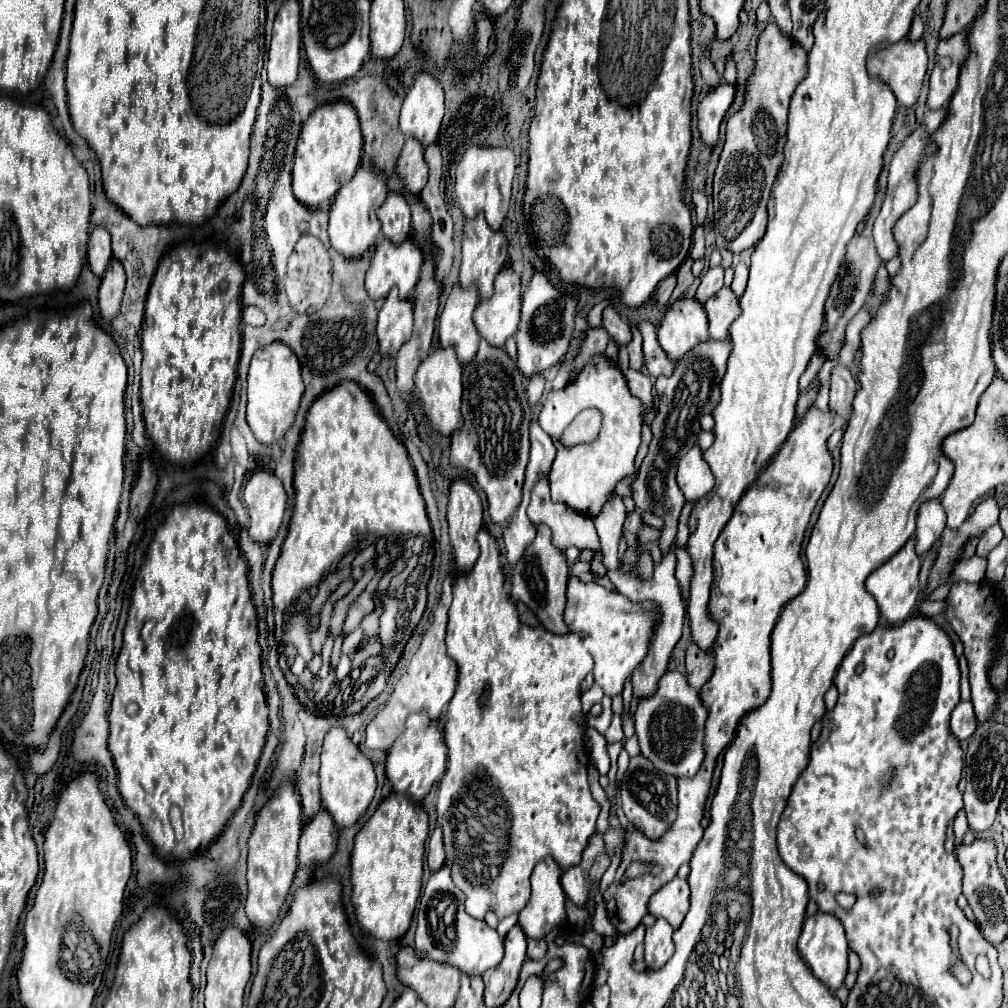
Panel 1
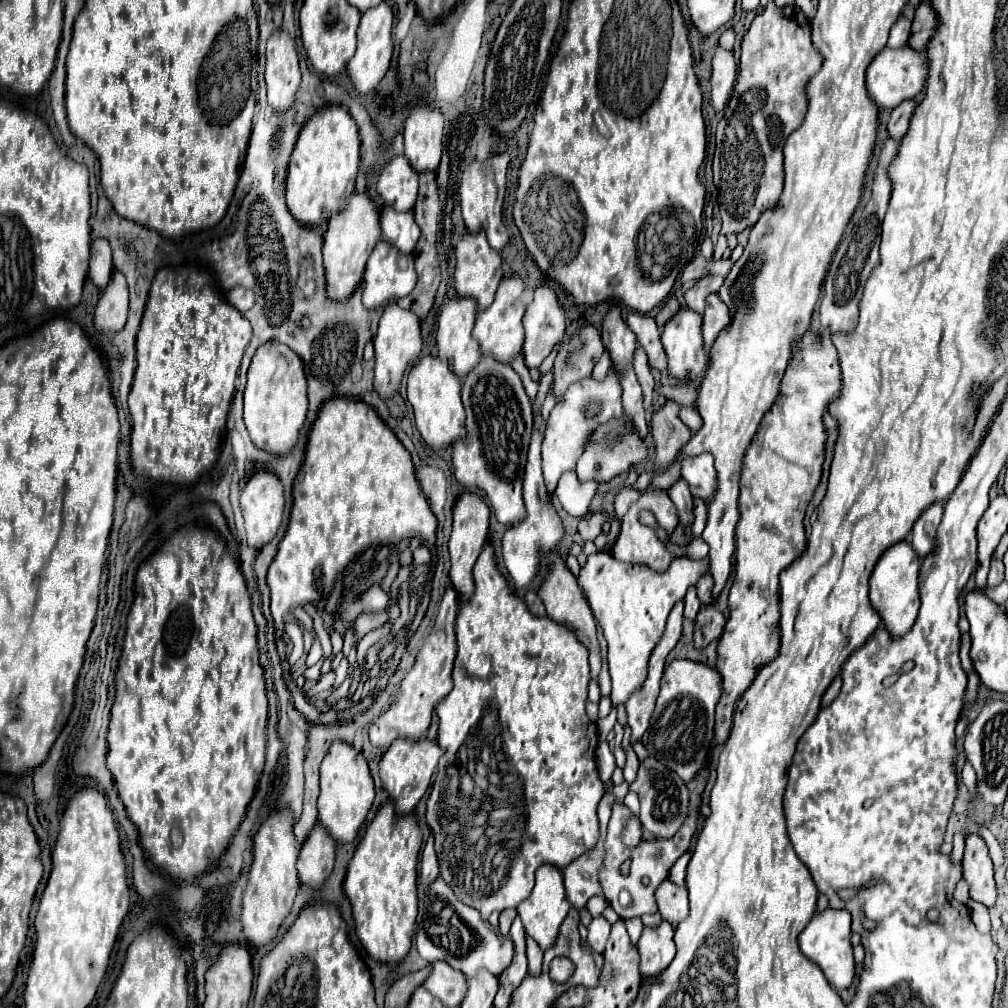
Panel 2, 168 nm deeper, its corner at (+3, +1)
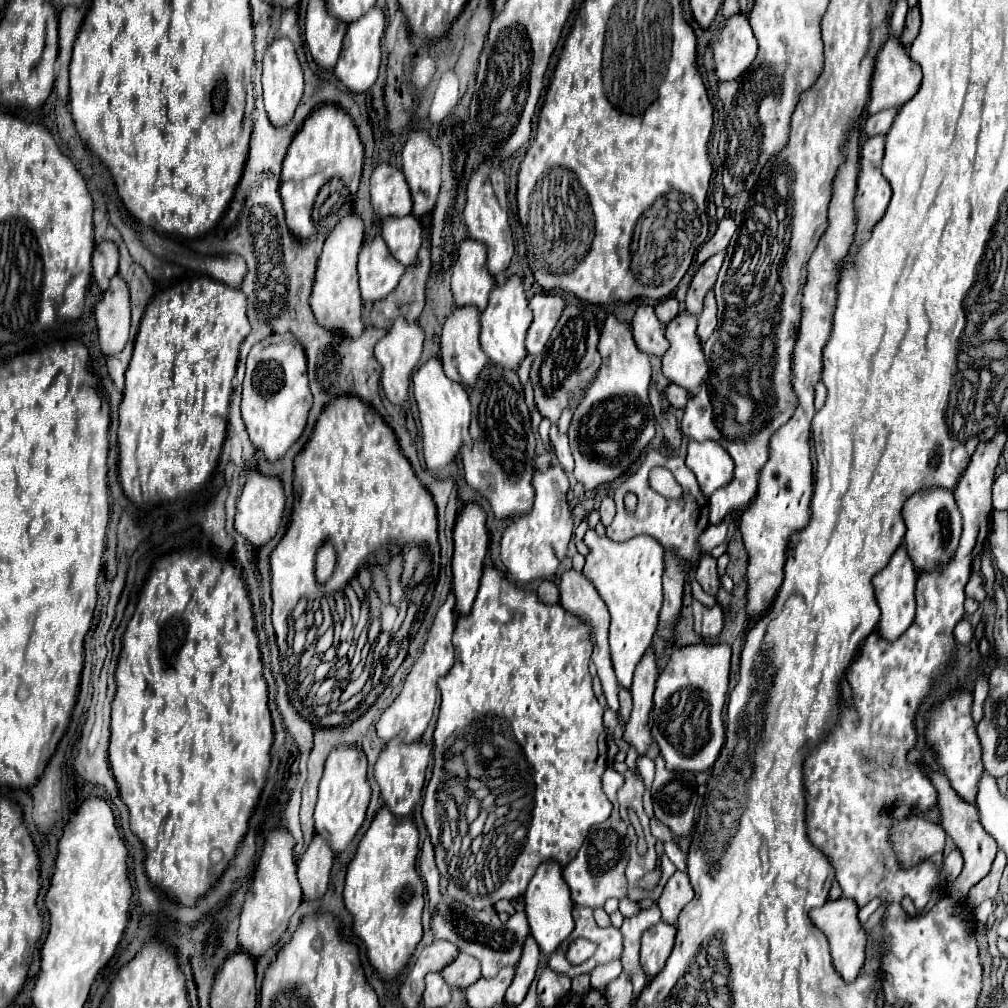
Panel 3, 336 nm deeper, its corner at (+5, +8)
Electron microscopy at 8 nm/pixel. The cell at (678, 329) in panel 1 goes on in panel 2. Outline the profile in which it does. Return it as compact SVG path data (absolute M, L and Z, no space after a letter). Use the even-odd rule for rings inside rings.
M689 307L679 309L673 319L669 319L661 333L661 343L669 361L669 375L673 379L683 379L687 373L699 379L705 373L709 357L703 349L701 335L701 315L693 313Z

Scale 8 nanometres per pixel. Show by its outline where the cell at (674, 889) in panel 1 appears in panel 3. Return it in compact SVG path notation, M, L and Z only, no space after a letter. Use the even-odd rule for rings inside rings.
M677 870L669 882L663 888L663 894L659 898L659 908L661 908L661 920L667 924L677 924L677 916L683 910L683 906L693 898L693 888L689 884L687 872Z

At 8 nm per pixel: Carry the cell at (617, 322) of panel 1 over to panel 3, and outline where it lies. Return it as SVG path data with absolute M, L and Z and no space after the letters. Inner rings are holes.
M609 316L599 336L599 352L603 356L601 370L585 390L569 426L569 442L575 458L573 474L585 490L595 490L601 484L621 478L637 464L655 436L655 418L649 402L651 364L649 356L637 348L631 328ZM601 458L611 464L601 464Z

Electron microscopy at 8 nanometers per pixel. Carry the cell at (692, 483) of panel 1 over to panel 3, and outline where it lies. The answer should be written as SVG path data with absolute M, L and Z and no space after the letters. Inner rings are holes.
M711 440L689 442L687 466L695 472L697 482L707 498L717 488L729 484L733 476L733 460L729 452L721 444L711 442Z

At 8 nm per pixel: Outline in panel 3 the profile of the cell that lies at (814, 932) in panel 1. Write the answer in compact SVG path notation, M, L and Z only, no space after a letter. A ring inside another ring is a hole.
M837 898L837 900L827 900L821 908L813 908L811 910L811 920L817 928L823 930L823 934L829 940L831 946L831 956L833 956L833 964L835 970L839 970L839 974L843 976L843 980L851 982L859 976L863 962L865 962L865 944L867 944L867 934L857 918L859 906L855 906L855 900L851 898Z

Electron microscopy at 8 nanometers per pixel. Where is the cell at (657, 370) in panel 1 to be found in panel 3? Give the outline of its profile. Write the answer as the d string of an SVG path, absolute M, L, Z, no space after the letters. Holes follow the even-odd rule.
M639 306L631 322L631 332L639 350L649 356L663 356L667 352L667 338L663 334L663 324L657 320L651 306Z

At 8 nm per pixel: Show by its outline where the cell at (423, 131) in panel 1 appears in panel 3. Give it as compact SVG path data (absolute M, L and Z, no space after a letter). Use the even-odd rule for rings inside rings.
M409 134L403 148L403 174L413 198L413 216L427 218L441 188L441 152L429 134Z

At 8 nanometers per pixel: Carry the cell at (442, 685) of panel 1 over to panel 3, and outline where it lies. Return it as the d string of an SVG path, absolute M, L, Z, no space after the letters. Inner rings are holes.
M451 592L447 602L439 608L437 616L435 616L435 622L429 630L429 638L425 642L425 648L423 648L421 656L417 658L417 662L413 664L411 672L407 674L407 680L405 680L405 686L403 686L401 694L395 698L395 702L383 712L383 716L377 722L377 734L385 742L389 742L393 738L401 738L401 742L411 744L411 742L421 740L421 736L425 734L425 730L429 726L429 720L433 716L433 710L435 710L437 694L439 694L437 680L443 678L453 666L455 650L453 650L453 644L451 644L451 636L453 636L453 630L455 630L455 622L457 622L457 610L455 610L455 596Z

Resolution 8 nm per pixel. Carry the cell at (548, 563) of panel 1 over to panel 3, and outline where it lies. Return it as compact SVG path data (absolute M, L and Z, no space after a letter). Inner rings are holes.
M569 570L561 576L561 582L559 582L559 592L561 592L561 606L571 612L573 616L581 618L589 628L591 628L591 638L593 638L593 644L595 644L595 652L591 656L591 660L595 662L597 666L597 674L601 678L601 684L603 684L603 692L607 696L607 704L609 708L613 710L619 710L619 700L617 700L617 692L619 692L619 684L617 684L617 678L615 678L615 670L613 670L613 664L611 664L611 654L609 654L609 622L611 622L611 616L607 612L607 606L603 604L599 592L595 590L595 586L579 572L575 570Z

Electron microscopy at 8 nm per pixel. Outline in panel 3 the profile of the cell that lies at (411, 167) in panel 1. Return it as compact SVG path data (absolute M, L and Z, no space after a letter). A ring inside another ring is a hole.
M379 164L371 174L371 208L383 222L391 216L411 214L411 192L401 170Z

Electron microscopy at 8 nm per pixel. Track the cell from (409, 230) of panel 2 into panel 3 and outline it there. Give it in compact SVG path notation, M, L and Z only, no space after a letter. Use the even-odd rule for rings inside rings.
M413 214L401 218L387 218L383 222L383 240L391 256L403 266L415 266L417 252L423 242L423 226Z

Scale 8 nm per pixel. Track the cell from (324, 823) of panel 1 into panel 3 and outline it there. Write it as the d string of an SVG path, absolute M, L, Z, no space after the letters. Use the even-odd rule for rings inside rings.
M317 834L297 864L297 876L307 900L317 900L327 892L331 866L333 852L327 840Z

